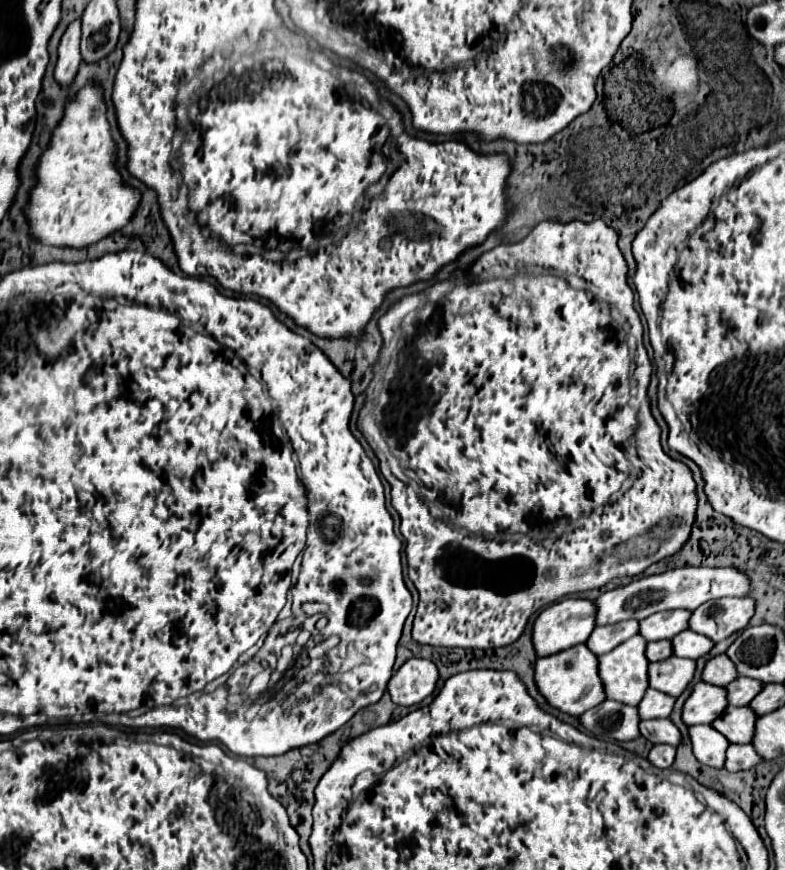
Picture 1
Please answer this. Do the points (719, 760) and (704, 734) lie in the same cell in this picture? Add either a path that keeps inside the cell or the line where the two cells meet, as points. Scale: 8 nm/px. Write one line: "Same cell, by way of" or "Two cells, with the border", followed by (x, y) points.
Same cell, by way of (716, 746)

